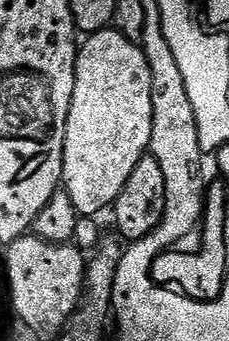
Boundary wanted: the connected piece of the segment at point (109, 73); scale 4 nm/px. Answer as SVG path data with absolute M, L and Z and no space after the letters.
M107 29L95 31L85 36L86 44L83 42L78 49L78 60L74 70L74 92L72 93L72 105L68 113L68 125L64 133L64 161L62 162L61 186L68 197L72 199L79 216L98 217L102 210L113 208L114 203L120 197L124 185L128 185L128 177L132 177L132 169L140 165L140 161L147 155L150 149L150 138L152 137L152 69L146 60L145 50L139 44L128 41L119 31Z

